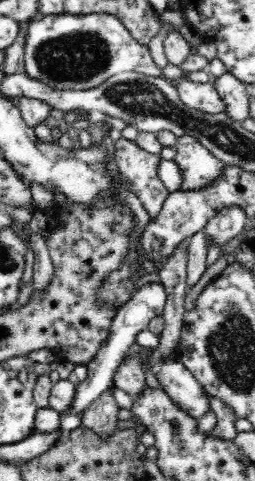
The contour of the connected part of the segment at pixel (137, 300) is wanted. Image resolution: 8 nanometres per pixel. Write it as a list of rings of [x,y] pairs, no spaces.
[[[160,282],[147,283],[118,309],[117,316],[112,320],[110,335],[105,344],[99,349],[95,358],[85,365],[87,367],[85,381],[75,384],[75,394],[70,406],[60,415],[81,415],[82,411],[85,411],[85,408],[89,407],[105,389],[114,386],[113,377],[117,367],[119,367],[118,363],[129,353],[129,347],[137,341],[137,333],[141,333],[143,329],[148,329],[148,324],[155,317],[162,315],[166,299],[166,291]]]

